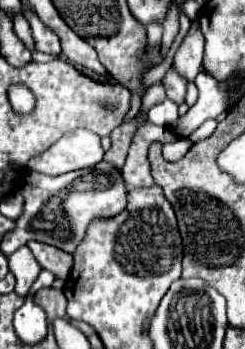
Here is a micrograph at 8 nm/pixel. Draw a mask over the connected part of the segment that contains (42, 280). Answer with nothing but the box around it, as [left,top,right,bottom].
[28,269,54,299]

